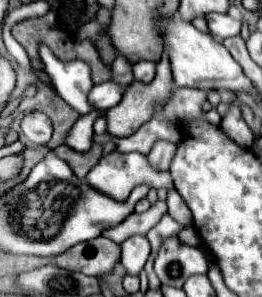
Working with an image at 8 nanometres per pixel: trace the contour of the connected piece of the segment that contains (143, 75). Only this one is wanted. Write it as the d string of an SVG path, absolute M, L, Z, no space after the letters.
M139 61L139 63L133 65L133 71L135 71L135 79L137 81L149 83L155 77L155 63L151 63L151 61Z

